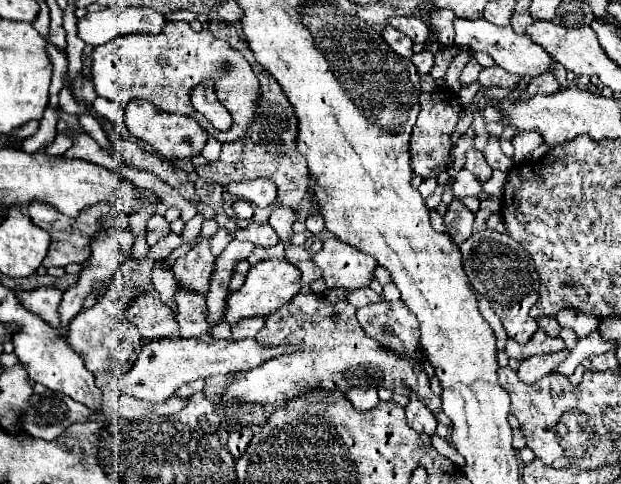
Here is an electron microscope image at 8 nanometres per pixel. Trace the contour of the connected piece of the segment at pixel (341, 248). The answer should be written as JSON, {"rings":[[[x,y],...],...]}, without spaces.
{"rings":[[[335,237],[323,241],[323,247],[313,257],[313,261],[321,269],[329,289],[349,291],[367,287],[377,265],[375,259],[371,259],[371,255],[349,247],[347,243]]]}

